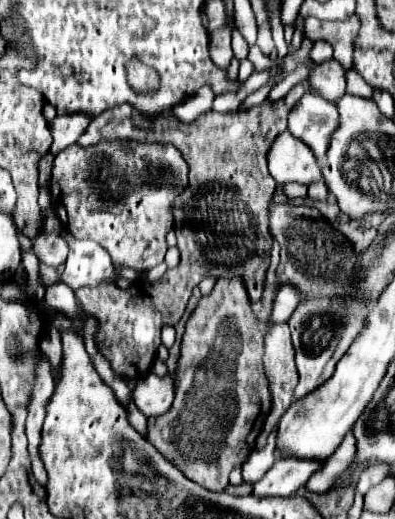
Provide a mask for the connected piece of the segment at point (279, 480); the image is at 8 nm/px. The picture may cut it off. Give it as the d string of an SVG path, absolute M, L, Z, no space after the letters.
M275 461L275 465L263 475L261 481L253 483L255 497L287 497L293 495L307 479L317 471L317 461Z

